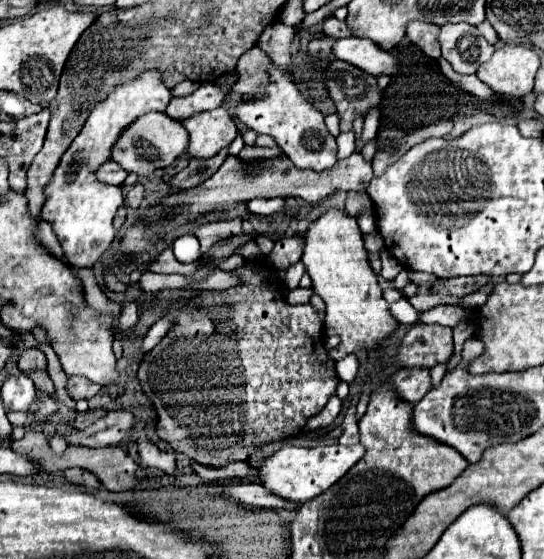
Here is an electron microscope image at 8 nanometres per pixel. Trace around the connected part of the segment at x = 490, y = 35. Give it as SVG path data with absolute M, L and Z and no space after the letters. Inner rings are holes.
M485 20L485 22L481 22L481 24L477 26L477 30L479 30L479 34L481 34L489 44L493 44L493 46L495 46L497 42L501 42L501 40L499 40L499 36L497 36L497 32L493 30L493 26L491 26L487 20Z

